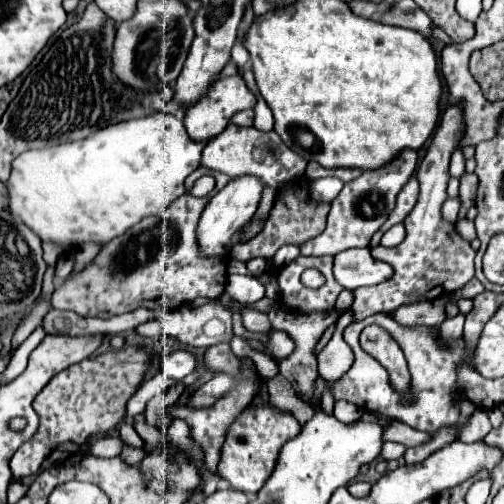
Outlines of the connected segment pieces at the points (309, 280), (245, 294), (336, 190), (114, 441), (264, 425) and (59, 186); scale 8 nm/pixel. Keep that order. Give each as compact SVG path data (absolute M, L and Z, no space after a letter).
M306 270L306 274L301 275L301 282L308 288L320 288L322 284L322 272L320 270Z
M230 274L226 282L226 292L238 302L258 302L262 298L262 284L254 276Z
M320 178L320 180L314 180L310 184L310 198L318 204L326 202L330 204L342 190L342 182L338 178Z
M108 436L108 438L100 438L100 444L94 444L92 446L92 454L94 456L102 456L102 458L114 458L114 456L120 456L120 450L122 450L122 440L116 436Z
M256 406L244 410L234 426L230 426L226 434L226 442L222 446L222 456L218 462L218 474L226 478L232 488L256 494L266 480L272 476L282 446L300 434L300 424L288 412L278 412L274 406Z
M158 112L108 126L78 142L28 150L12 162L12 174L6 184L10 190L10 210L36 232L40 240L64 244L66 250L76 250L84 242L98 242L104 246L110 238L124 234L134 222L140 222L140 218L162 214L174 198L184 194L184 180L200 166L202 148L204 144L198 144L188 136L182 120L168 112Z

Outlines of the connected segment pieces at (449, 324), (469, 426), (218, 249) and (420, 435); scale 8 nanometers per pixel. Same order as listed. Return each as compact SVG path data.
M458 314L454 318L446 318L442 324L440 324L440 330L442 330L442 336L444 340L456 340L462 336L462 330L464 330L464 316Z
M476 408L474 414L460 426L458 438L464 442L476 442L476 440L482 440L490 430L492 430L492 426L490 426L486 410Z
M238 176L232 182L228 182L208 202L208 206L202 212L200 224L198 224L198 242L200 242L200 248L206 256L222 256L222 254L230 252L232 234L256 214L256 210L260 206L262 190L264 190L264 184L262 184L260 178L256 178L256 176Z
M392 422L388 432L386 432L386 440L394 440L394 442L402 442L406 446L420 446L424 444L426 440L430 440L432 434L430 432L420 432L420 430L414 430L402 422Z

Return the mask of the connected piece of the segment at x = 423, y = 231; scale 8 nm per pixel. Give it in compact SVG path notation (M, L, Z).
M450 104L438 124L438 130L432 136L430 148L418 168L418 182L420 182L420 196L414 206L414 210L408 214L404 220L406 224L406 238L402 244L394 248L384 248L376 246L372 248L374 258L388 262L394 268L394 278L388 282L382 282L378 286L368 286L368 288L358 288L354 290L354 318L362 320L366 316L378 314L378 312L390 312L396 310L402 304L414 304L428 300L434 288L444 288L444 294L450 294L458 288L462 288L472 276L474 276L474 256L476 252L472 250L470 242L462 240L454 224L448 224L440 218L440 208L444 200L448 198L446 186L450 180L450 156L456 150L458 142L462 140L466 130L464 116L462 116L462 106L460 104Z

